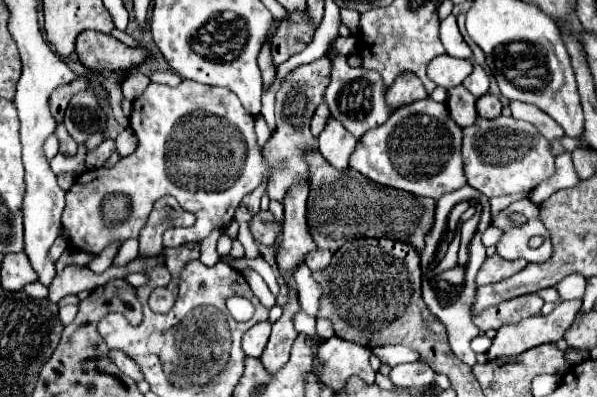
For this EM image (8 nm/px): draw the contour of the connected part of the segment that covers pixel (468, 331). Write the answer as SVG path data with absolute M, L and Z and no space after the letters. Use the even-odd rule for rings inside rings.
M470 193L470 197L468 197L470 201L480 201L482 217L480 217L478 229L476 229L476 233L474 233L474 237L472 237L472 241L470 241L470 247L468 247L468 251L470 251L470 259L468 259L468 265L466 265L464 283L462 283L462 285L448 285L446 281L436 281L436 279L434 279L434 285L432 285L434 267L438 265L438 247L440 247L440 239L442 239L442 235L444 235L444 231L446 231L444 215L448 215L448 213L452 211L452 207L454 207L456 203L460 203L460 201L464 201L464 199L466 199L466 197L462 197L462 195L446 197L446 203L442 203L442 209L440 209L440 221L438 221L438 223L436 223L436 213L434 213L434 225L432 225L430 233L426 235L426 249L420 253L420 255L422 255L422 299L424 299L424 303L428 305L428 309L440 319L440 323L446 327L446 335L448 335L448 343L450 343L452 353L454 353L462 363L466 363L468 367L472 367L472 365L476 363L476 353L470 349L470 341L478 335L478 329L472 325L472 319L470 319L470 315L472 315L472 307L474 307L474 295L476 295L476 283L474 283L474 279L476 279L476 273L478 273L480 265L482 265L484 259L486 259L486 249L482 247L480 237L482 237L482 233L490 227L488 207L482 205L484 195L480 195L480 193L472 195L472 193ZM444 207L446 207L448 211L444 211Z

